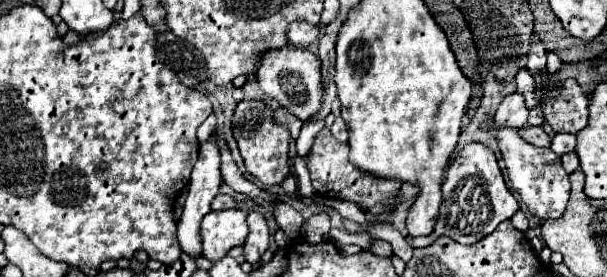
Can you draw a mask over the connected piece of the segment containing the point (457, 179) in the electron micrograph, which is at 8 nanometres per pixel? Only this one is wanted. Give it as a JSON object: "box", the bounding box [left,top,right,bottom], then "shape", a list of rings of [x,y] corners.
{"box":[412,143,518,247],"shape":[[[470,143],[454,159],[452,167],[446,169],[446,179],[442,183],[440,215],[436,219],[432,235],[414,237],[412,247],[426,247],[440,235],[446,235],[460,245],[478,243],[480,239],[488,237],[502,221],[510,219],[516,211],[518,211],[518,201],[506,189],[494,151],[482,143]]]}

